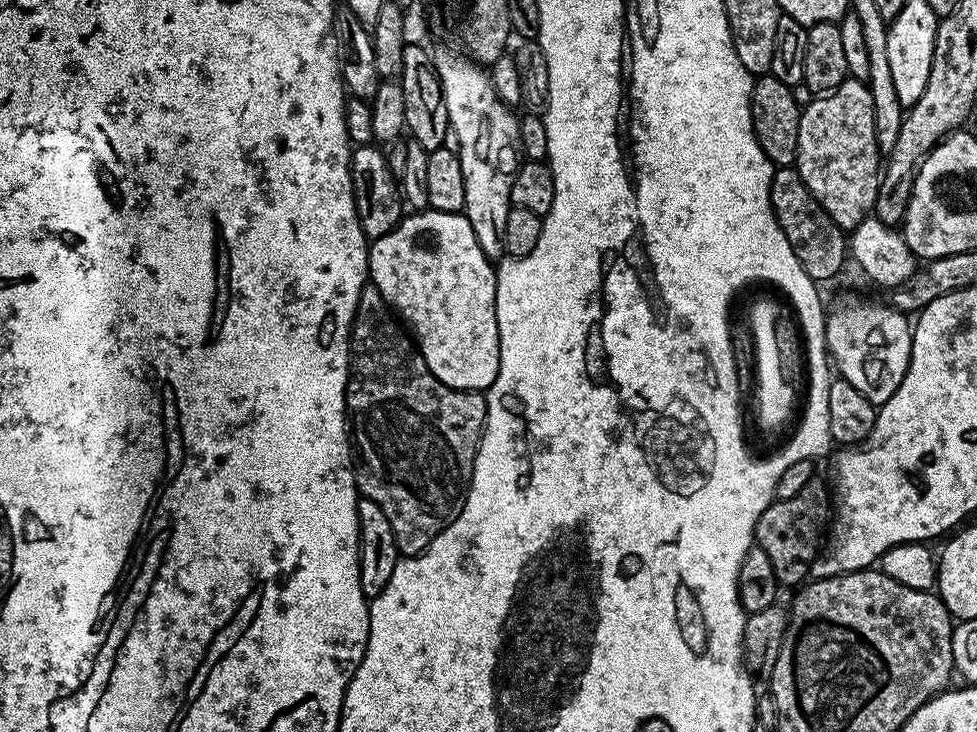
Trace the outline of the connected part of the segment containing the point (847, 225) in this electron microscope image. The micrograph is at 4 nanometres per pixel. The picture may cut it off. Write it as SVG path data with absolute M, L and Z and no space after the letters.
M847 78L827 95L817 95L809 105L802 108L798 126L798 150L794 165L802 182L814 194L814 198L830 214L835 224L845 230L856 228L869 219L875 209L880 177L882 175L882 153L874 130L874 98L870 98L867 83Z

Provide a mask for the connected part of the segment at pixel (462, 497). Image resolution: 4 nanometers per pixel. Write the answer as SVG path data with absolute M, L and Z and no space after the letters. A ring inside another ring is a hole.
M371 282L365 284L352 319L346 411L350 417L350 436L354 441L354 471L359 495L365 500L378 502L378 506L382 506L382 514L386 514L386 518L390 518L390 526L396 535L396 545L401 557L417 556L418 553L425 552L430 546L430 542L434 542L434 538L438 538L438 534L442 534L442 530L446 530L446 526L450 526L450 522L454 522L454 518L458 518L458 514L466 502L474 474L474 458L476 451L480 448L480 436L484 433L484 422L488 418L488 402L484 392L463 392L438 382L438 378L434 378L434 374L430 374L430 366L426 366L413 337L405 331L401 321L393 315L388 305L384 303L384 299L380 297L379 290Z

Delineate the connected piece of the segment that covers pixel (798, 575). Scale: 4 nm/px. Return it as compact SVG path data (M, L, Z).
M814 478L791 498L773 499L762 518L758 518L755 543L766 550L777 577L803 581L811 573L812 564L820 555L830 528L828 496L830 500L829 485L827 488L820 478Z

